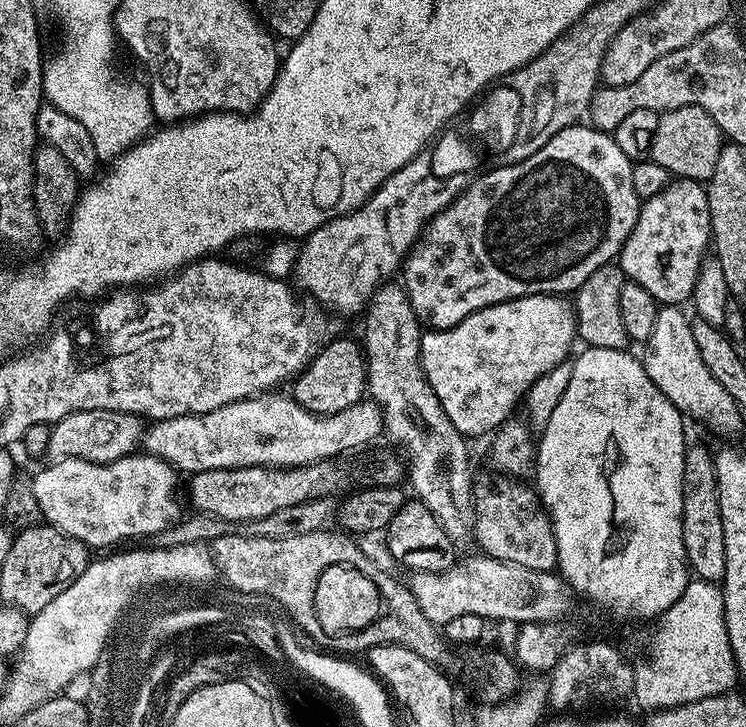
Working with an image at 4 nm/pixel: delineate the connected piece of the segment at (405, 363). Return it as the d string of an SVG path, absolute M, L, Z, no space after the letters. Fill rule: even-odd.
M392 282L380 284L371 300L369 300L367 309L362 316L362 321L364 320L362 347L368 370L366 392L371 399L380 405L384 414L384 432L396 443L401 444L408 454L408 456L406 455L406 472L408 483L410 482L415 491L413 492L415 497L420 499L438 518L448 536L453 541L458 542L467 532L469 535L475 523L475 509L472 498L474 474L470 472L469 441L450 422L450 418L446 418L446 410L442 410L442 406L424 373L424 366L420 361L422 325L414 314L414 306L410 306L408 293L399 283L390 283ZM415 416L424 424L416 424Z

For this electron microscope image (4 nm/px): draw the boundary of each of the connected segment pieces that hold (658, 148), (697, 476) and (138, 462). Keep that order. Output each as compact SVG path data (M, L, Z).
M682 106L660 113L650 159L658 162L658 166L665 168L673 177L707 182L714 174L714 165L718 163L718 154L725 143L724 133L706 110L698 106Z
M702 445L685 447L684 450L684 517L682 518L684 558L701 580L720 582L726 570L726 534L722 534L720 492L716 488L716 462L713 453Z
M133 454L131 456L123 456L122 458L118 458L114 462L110 462L109 464L95 464L94 462L90 460L56 460L55 462L52 462L52 465L49 466L49 468L44 468L41 470L40 473L36 472L35 475L33 475L33 488L34 488L34 495L37 498L37 504L40 507L40 516L43 517L47 523L51 524L52 527L58 529L60 532L65 532L67 536L73 536L74 538L78 538L81 540L84 544L87 544L89 549L96 550L96 548L108 548L111 549L113 546L111 544L116 544L119 542L119 540L132 540L135 541L137 538L142 536L149 536L150 534L154 534L158 530L162 530L163 528L169 528L169 526L181 515L180 512L180 504L178 501L176 501L176 476L178 477L177 469L173 468L172 465L168 464L167 461L160 459L158 456L151 456L149 454Z

